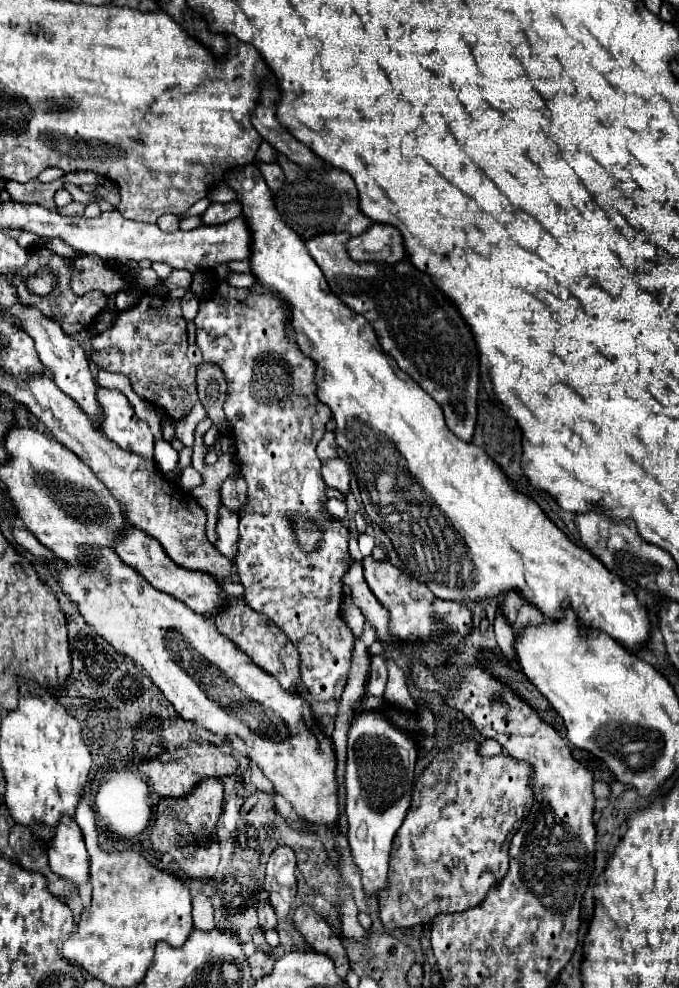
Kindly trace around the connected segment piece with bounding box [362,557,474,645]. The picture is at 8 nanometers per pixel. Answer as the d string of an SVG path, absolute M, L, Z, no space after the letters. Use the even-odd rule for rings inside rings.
M366 557L362 565L364 565L364 579L370 591L390 613L388 629L394 639L402 643L410 643L410 645L420 645L420 643L430 643L438 637L448 637L452 633L454 637L464 639L474 631L472 613L464 603L438 599L434 593L430 593L426 585L406 575L402 569L394 567L390 561L378 563L372 557Z

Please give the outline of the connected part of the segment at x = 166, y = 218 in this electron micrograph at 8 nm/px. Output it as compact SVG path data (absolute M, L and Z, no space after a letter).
M162 215L158 219L158 227L162 231L166 231L166 233L174 233L174 231L180 229L180 217L176 217L176 215Z

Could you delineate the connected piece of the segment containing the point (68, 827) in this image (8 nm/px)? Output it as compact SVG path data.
M62 819L54 839L48 843L50 869L74 885L88 881L88 851L84 837L74 819Z

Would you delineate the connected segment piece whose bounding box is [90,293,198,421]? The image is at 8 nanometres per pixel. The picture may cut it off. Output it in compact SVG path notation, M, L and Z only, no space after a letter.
M146 293L130 309L118 313L110 329L96 335L92 341L90 359L104 371L124 373L132 389L156 407L162 407L174 421L186 417L196 405L196 367L188 363L186 321L180 311L180 301Z

